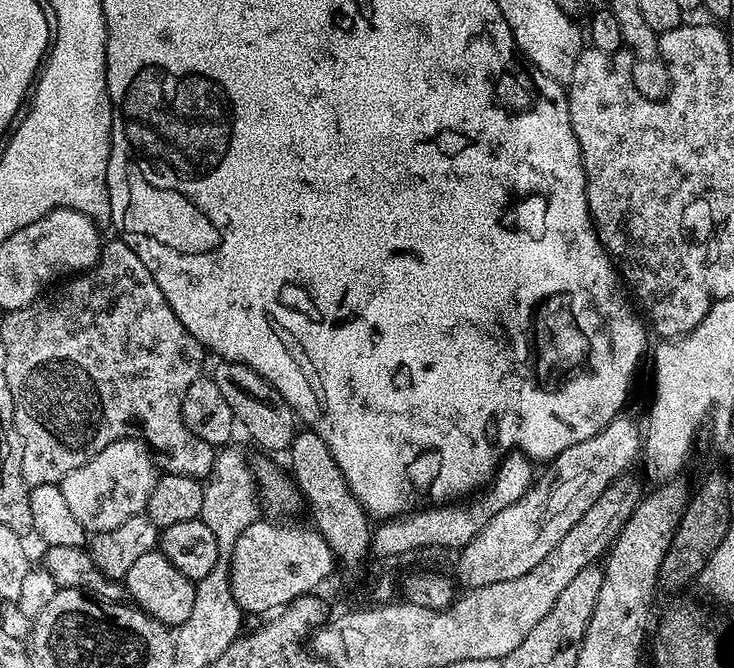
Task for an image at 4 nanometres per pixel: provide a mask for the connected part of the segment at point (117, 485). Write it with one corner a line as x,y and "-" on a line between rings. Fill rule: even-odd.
143,439
115,440
106,450
99,452
90,462
70,470
59,482
63,496
70,505
74,518
82,522
85,533
95,534
122,526
126,518
141,515
148,507
150,490
154,490
158,464

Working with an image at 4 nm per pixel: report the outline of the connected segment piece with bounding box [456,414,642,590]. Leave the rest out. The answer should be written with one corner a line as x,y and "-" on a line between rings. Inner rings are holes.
617,414
601,432
594,434
594,438
586,438
586,442
578,442
562,450
562,454
555,456
545,467
548,469
545,470
544,477
541,480
539,477
526,495
518,498
518,502
506,506
506,510
498,510
498,514
486,522
486,526
473,540
459,549
460,561
456,564
456,572
461,580
459,583
464,583
464,588
469,590
521,578
527,571
533,570
538,562
542,562
542,558
546,558
546,554
550,554
550,550
558,546
558,542
562,542
562,538
566,538
566,534
570,534
570,530
574,530
576,523
590,510
590,506
594,506
594,502
598,502
608,485
615,482
617,476
631,469
628,467
638,460
641,452
641,425
639,428
628,414

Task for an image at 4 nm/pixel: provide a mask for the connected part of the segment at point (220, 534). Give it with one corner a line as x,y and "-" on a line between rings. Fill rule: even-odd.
224,446
216,453
212,475
204,484
204,497
200,519
210,526
214,538
218,538
218,550
222,554
231,554
234,544
244,530
258,519
262,505
256,486
256,477
252,475
252,464
240,448

